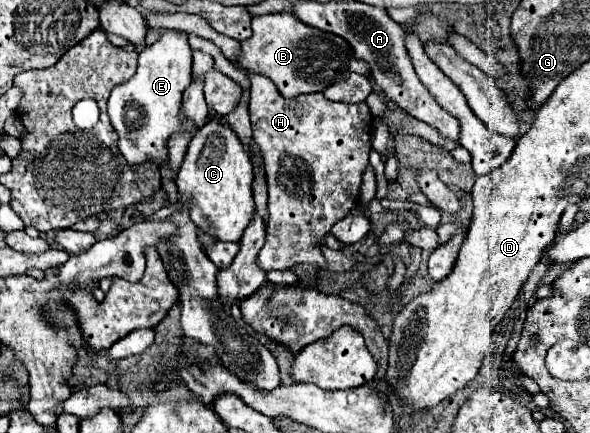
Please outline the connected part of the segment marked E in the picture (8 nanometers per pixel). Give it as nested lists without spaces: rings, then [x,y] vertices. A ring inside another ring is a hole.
[[[152,28],[150,32],[158,32],[158,40],[150,46],[146,46],[138,54],[138,70],[136,74],[114,86],[110,98],[108,98],[108,116],[112,120],[112,126],[120,134],[118,146],[124,154],[126,162],[138,164],[144,160],[152,160],[162,164],[162,178],[164,178],[164,190],[168,192],[170,204],[178,202],[178,190],[174,184],[174,178],[166,178],[166,138],[174,130],[178,130],[178,110],[182,104],[182,92],[192,82],[192,48],[188,44],[188,32],[180,30],[168,30],[168,28]],[[130,110],[136,110],[140,116],[138,120],[130,120]]]

